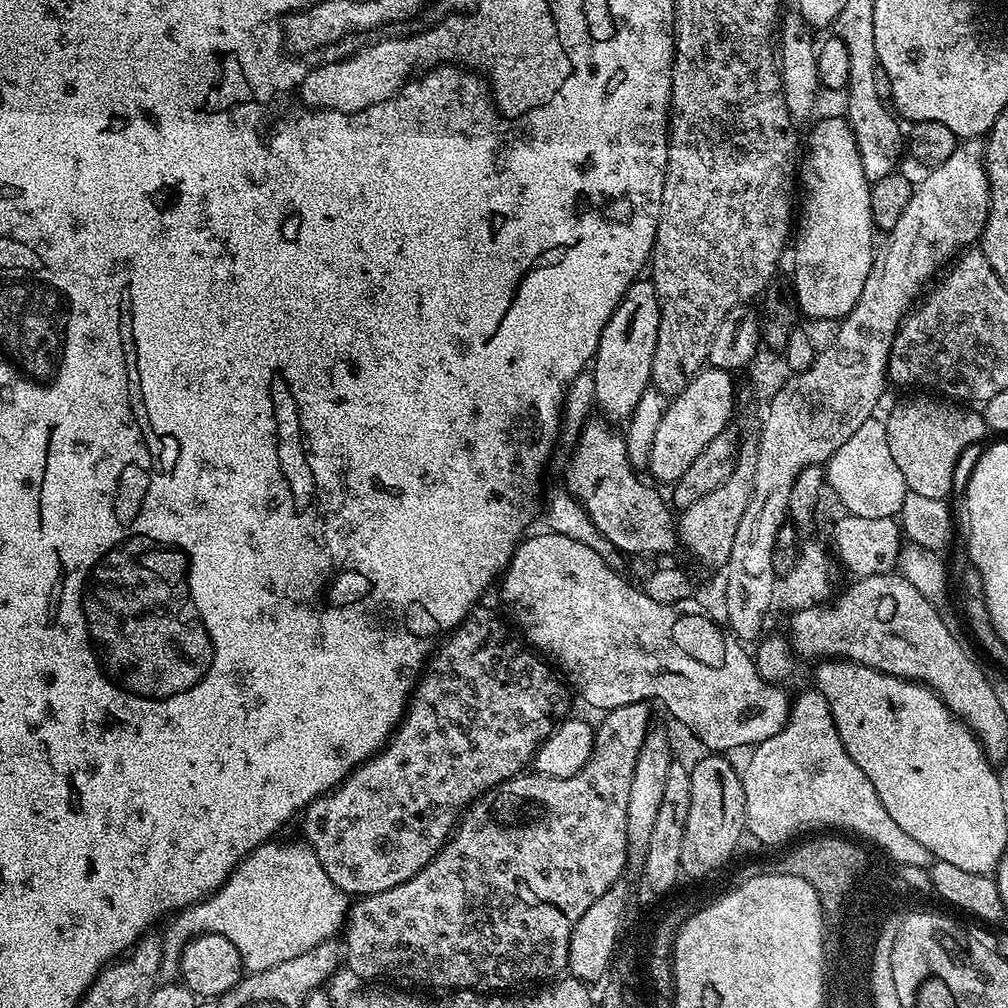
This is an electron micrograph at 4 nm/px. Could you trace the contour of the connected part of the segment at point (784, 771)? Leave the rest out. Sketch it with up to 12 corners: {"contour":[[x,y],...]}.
{"contour":[[828,699],[742,768],[746,828],[780,844],[849,828],[893,865],[934,857],[846,754]]}

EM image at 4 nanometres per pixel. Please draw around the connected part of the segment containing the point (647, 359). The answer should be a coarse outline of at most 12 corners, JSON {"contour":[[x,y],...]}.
{"contour":[[637,278],[591,369],[598,408],[627,421],[652,382],[660,307]]}

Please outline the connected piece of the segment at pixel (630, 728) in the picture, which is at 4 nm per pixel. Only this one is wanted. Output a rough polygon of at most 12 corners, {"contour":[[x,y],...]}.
{"contour":[[607,709],[574,778],[521,774],[359,897],[368,982],[512,990],[568,966],[628,866],[653,723]]}

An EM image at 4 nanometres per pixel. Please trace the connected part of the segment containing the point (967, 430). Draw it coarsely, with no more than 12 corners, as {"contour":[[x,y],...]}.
{"contour":[[926,394],[885,417],[909,491],[947,499],[983,415]]}

